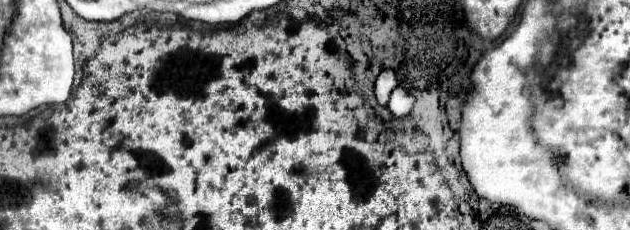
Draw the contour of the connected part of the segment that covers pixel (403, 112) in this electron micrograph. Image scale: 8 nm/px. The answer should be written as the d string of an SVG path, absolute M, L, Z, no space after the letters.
M396 88L392 92L392 98L388 102L388 110L396 116L396 118L406 118L414 108L414 96L404 90L404 88Z

